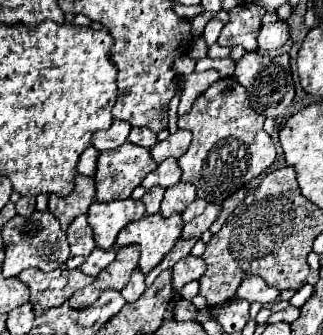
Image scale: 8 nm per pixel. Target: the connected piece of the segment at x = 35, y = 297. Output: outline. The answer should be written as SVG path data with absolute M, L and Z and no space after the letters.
M26 269L22 275L18 275L22 283L30 289L30 303L34 307L36 315L42 315L42 311L60 307L64 301L68 301L78 289L90 285L94 277L84 275L80 269L54 269L50 273L44 273L40 269Z

